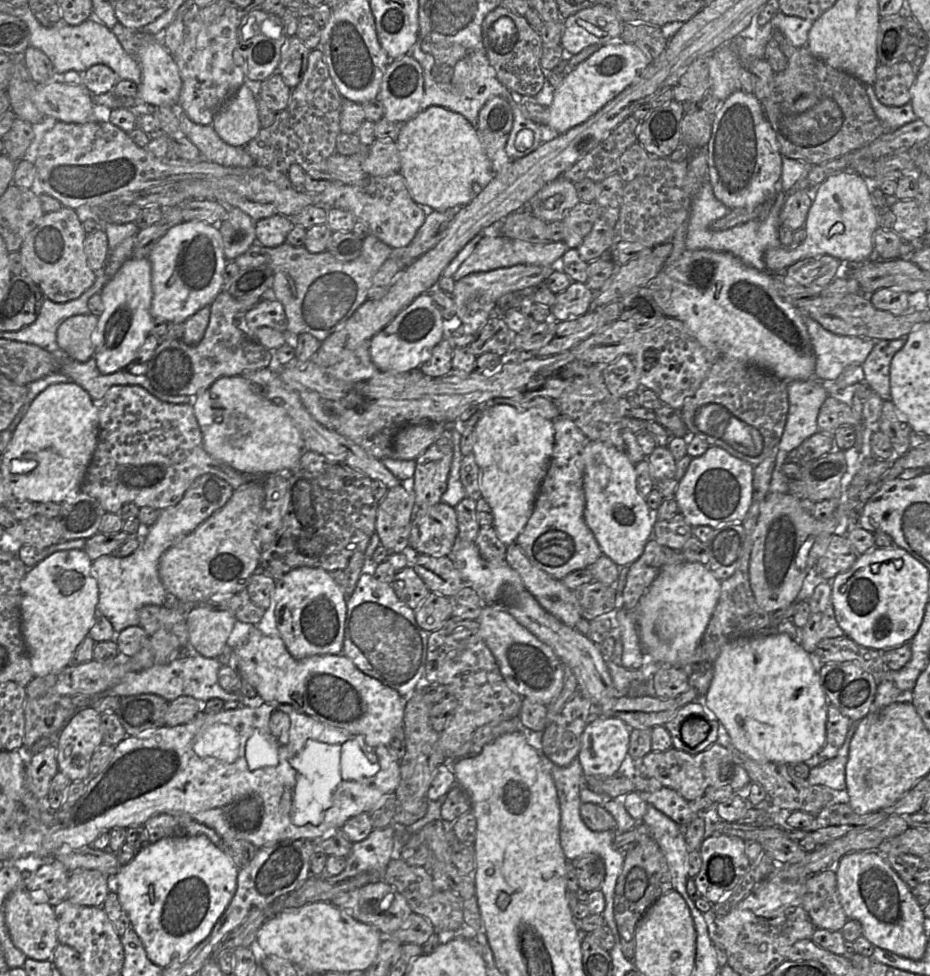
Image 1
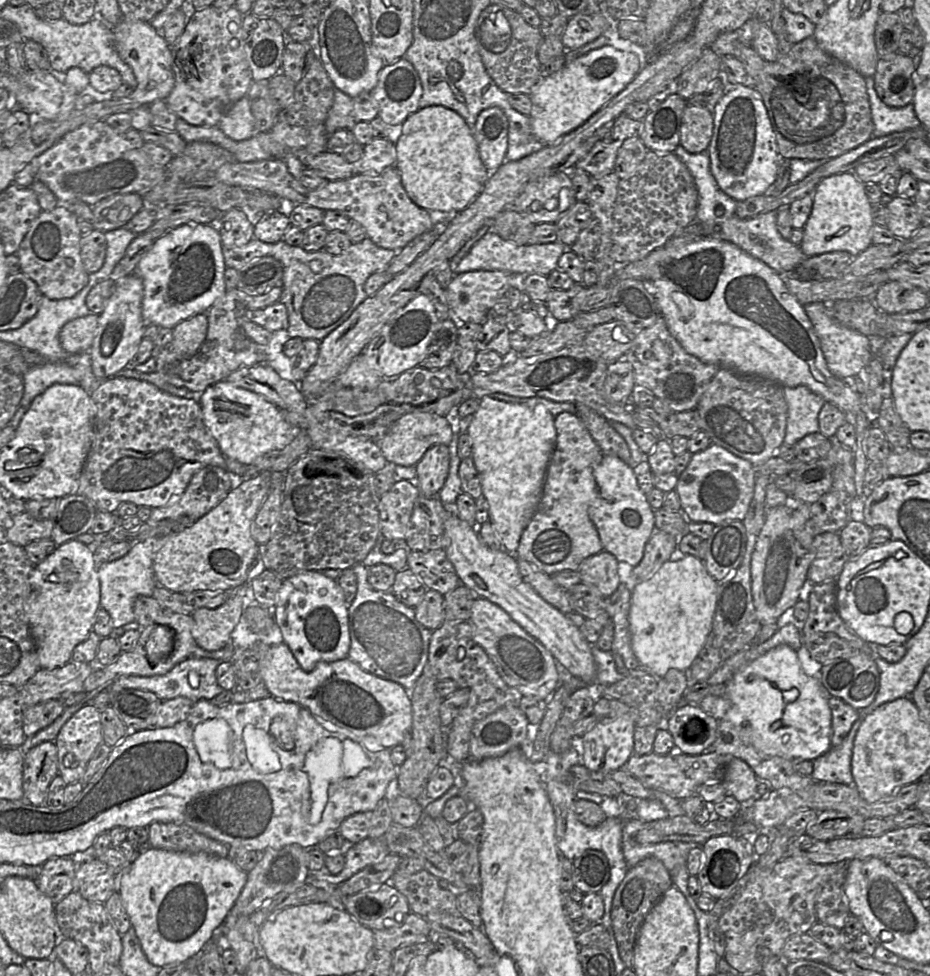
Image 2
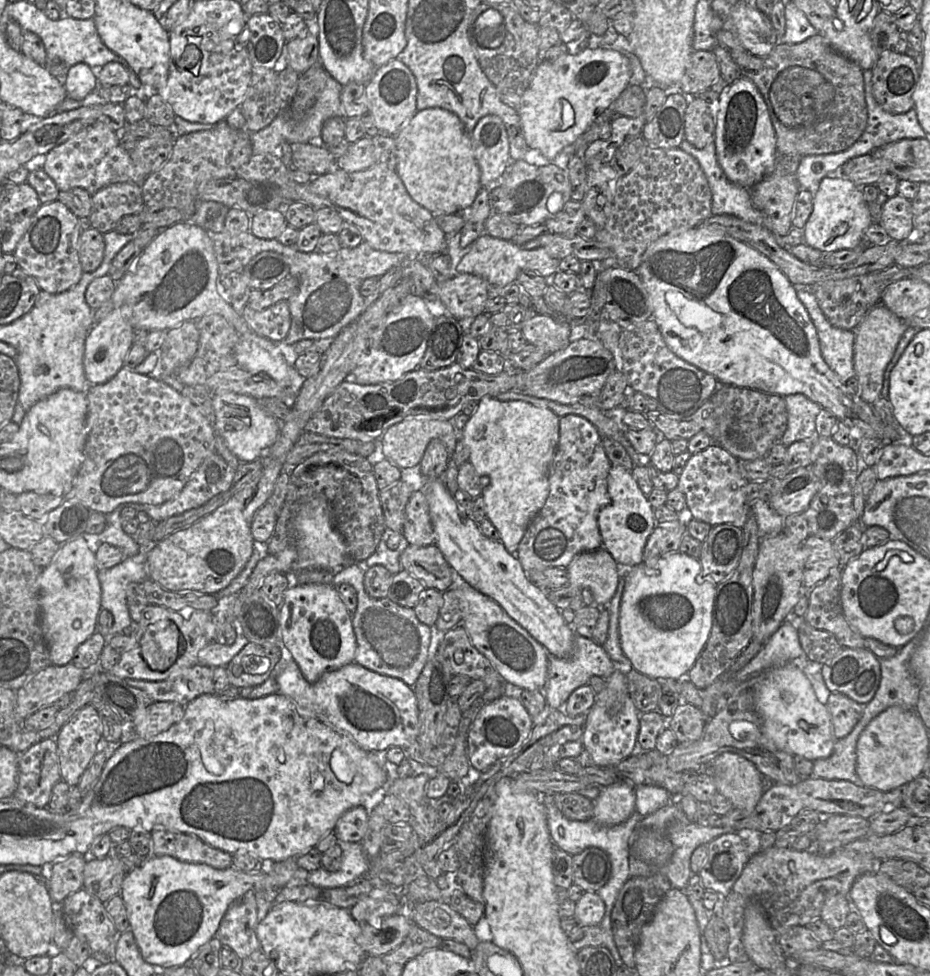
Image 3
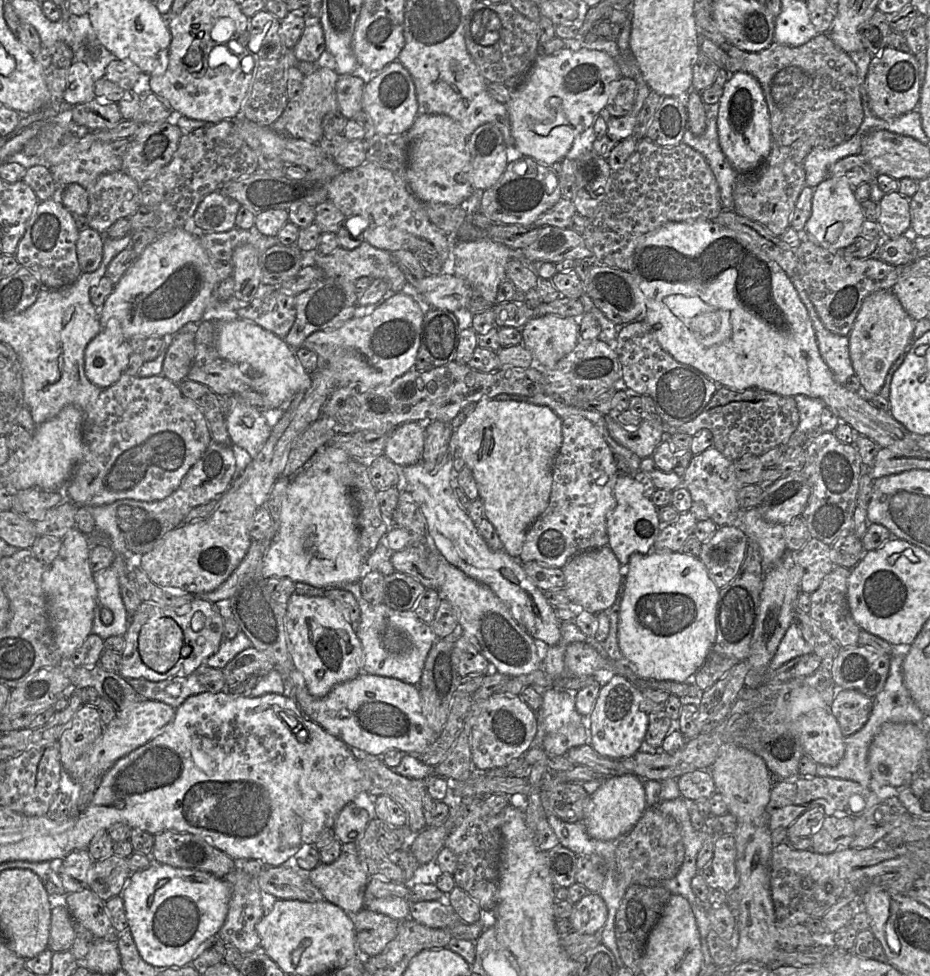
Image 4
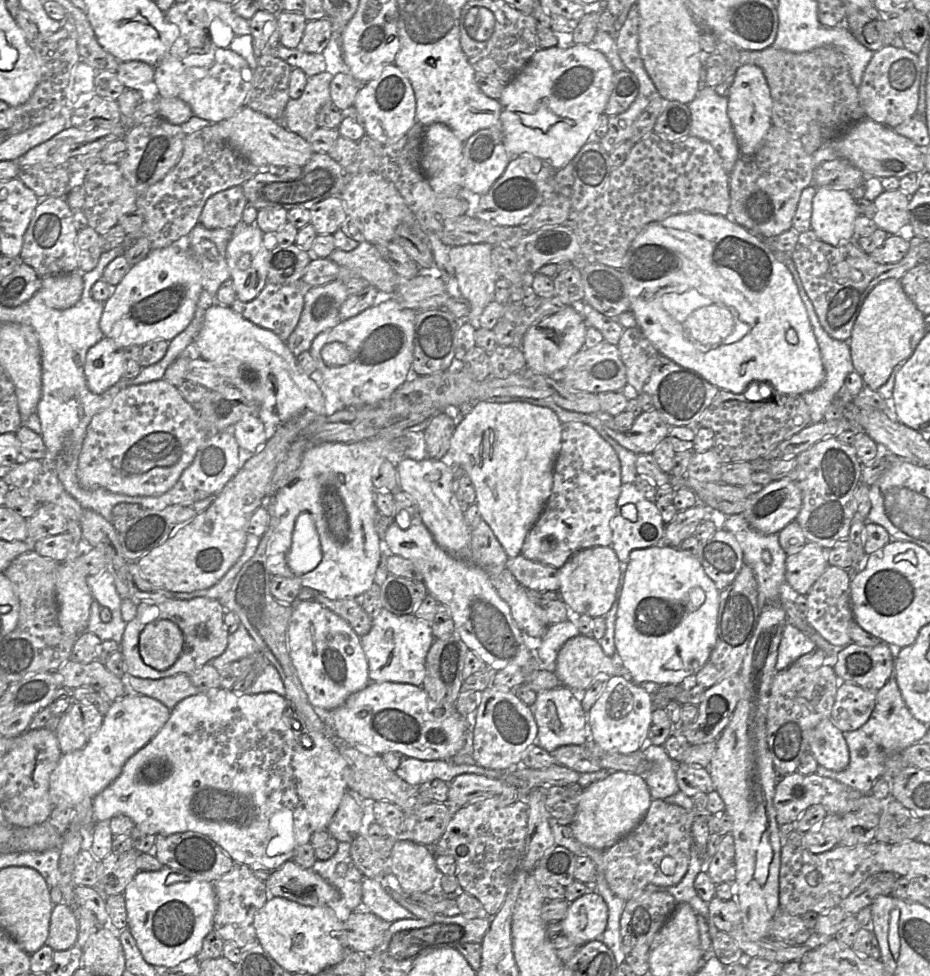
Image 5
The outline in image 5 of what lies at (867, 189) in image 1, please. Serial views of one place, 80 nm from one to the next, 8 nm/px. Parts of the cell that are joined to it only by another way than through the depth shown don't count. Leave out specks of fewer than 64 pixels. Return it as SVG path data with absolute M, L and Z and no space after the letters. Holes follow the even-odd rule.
M818 187L812 202L811 230L832 246L855 237L855 220L859 216L856 200L850 191Z

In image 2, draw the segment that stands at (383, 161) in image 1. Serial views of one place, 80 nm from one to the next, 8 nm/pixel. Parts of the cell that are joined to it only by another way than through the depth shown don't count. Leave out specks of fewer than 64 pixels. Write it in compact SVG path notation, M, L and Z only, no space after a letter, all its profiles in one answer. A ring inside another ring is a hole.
M373 139L364 146L361 159L351 163L354 174L378 175L391 166L396 166L396 147L388 139Z

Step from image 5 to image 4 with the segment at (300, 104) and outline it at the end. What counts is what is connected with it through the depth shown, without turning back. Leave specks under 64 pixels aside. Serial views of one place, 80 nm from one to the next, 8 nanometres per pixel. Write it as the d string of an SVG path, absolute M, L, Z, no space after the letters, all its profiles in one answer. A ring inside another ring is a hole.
M319 68L304 77L302 90L288 101L282 115L271 125L281 136L290 136L311 144L317 144L323 137L322 121L325 115L338 110L336 83L339 75L329 68Z

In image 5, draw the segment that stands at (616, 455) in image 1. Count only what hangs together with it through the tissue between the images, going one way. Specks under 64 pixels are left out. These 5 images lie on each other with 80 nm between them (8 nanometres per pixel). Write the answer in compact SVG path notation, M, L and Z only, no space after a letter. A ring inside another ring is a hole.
M633 483L622 484L621 492L616 504L616 514L610 521L612 531L611 548L616 553L620 562L629 561L631 551L664 544L666 524L655 503L647 499ZM626 504L634 504L637 508L637 520L631 522L622 516L622 508Z

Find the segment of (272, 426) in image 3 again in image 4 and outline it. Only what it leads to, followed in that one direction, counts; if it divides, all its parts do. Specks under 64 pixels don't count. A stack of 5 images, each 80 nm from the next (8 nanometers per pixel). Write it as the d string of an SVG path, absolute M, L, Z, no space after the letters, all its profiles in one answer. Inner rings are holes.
M238 404L225 420L232 446L244 449L252 459L255 458L272 431L266 417L247 404Z

